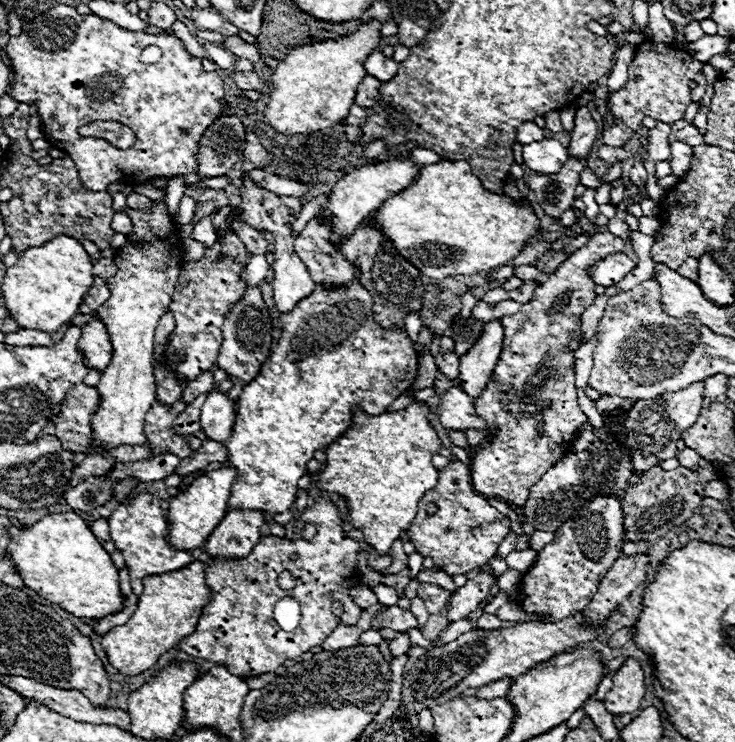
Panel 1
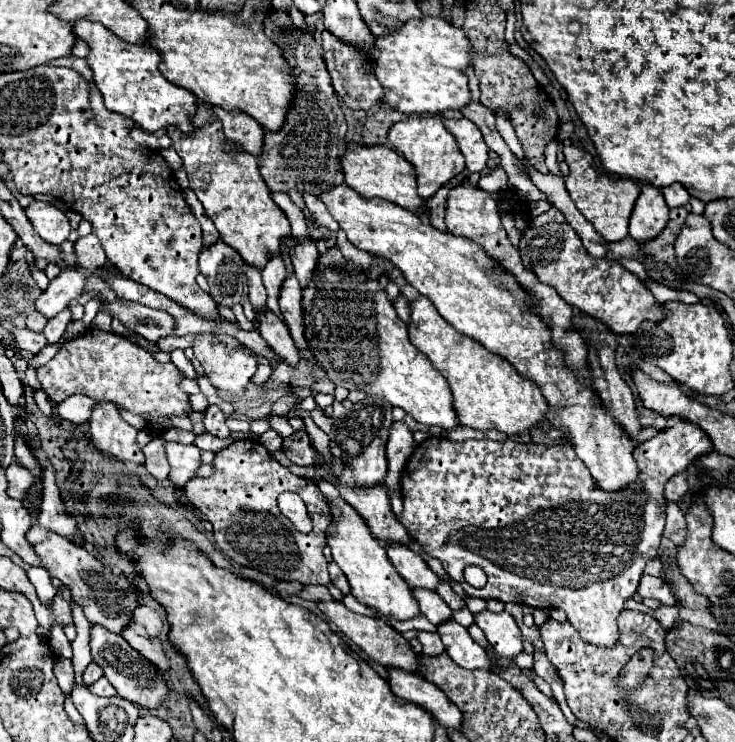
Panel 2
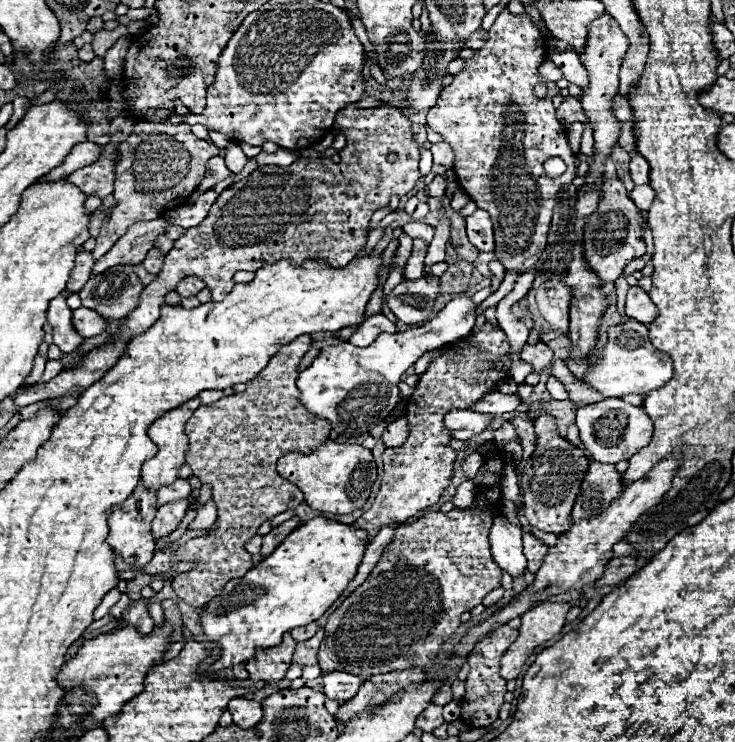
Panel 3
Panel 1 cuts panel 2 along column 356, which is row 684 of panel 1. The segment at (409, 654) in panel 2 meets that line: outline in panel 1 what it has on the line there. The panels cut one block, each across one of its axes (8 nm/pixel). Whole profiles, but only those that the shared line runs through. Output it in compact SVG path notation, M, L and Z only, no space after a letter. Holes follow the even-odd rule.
M630 658L626 660L614 674L612 674L614 686L606 694L604 706L612 714L626 714L640 710L640 704L646 694L644 684L644 668L638 660Z

